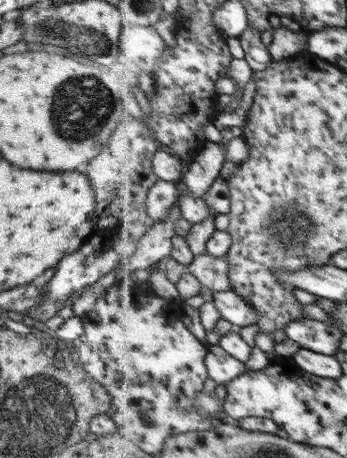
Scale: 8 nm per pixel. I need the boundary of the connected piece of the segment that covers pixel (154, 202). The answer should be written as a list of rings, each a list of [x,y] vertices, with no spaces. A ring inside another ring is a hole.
[[[163,179],[150,188],[147,199],[147,223],[157,223],[169,218],[173,204],[177,202],[180,184]]]

